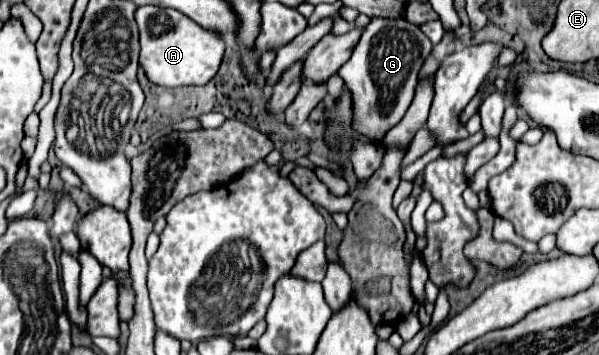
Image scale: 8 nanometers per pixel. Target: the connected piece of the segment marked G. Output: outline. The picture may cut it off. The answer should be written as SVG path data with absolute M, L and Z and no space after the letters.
M371 18L351 58L339 68L339 76L353 96L353 126L359 134L383 142L385 132L405 116L417 86L417 72L431 50L433 44L419 26L413 26L403 18Z

